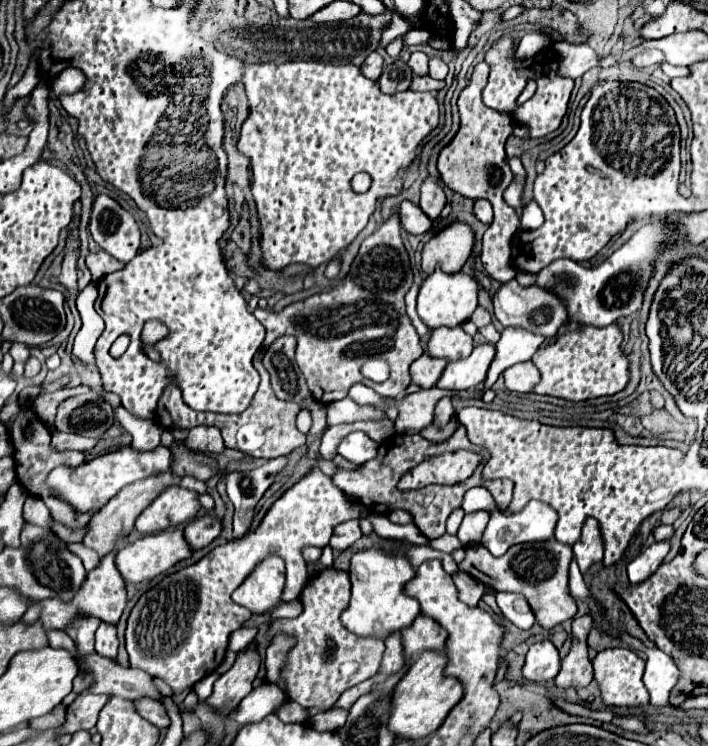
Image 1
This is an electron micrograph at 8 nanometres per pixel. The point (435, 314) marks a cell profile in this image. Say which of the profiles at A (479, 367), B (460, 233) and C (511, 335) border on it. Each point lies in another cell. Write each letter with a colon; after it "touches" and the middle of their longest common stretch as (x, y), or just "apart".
A: apart
B: touches (442, 271)
C: apart

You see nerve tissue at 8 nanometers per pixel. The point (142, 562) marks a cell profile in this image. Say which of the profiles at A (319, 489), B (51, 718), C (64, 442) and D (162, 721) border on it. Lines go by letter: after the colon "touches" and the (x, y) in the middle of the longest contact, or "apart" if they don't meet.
A: touches (167, 572)
B: apart
C: apart
D: apart

